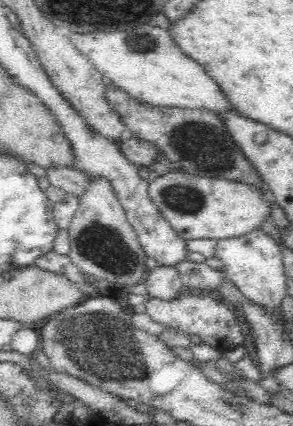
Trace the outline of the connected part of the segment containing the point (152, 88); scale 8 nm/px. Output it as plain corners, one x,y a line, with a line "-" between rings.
144,22
126,31
74,33
60,28
57,31
70,40
70,44
87,57
103,76
132,99
153,106
202,108
214,113
230,108
218,84
199,63
182,54
176,43
172,42
168,30

